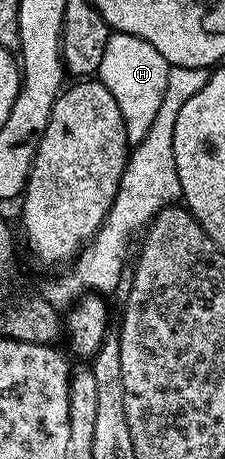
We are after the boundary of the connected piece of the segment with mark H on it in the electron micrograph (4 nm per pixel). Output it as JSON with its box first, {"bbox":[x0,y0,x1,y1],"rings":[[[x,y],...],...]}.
{"bbox":[97,32,170,144],"rings":[[[112,32],[105,47],[97,75],[113,93],[126,125],[128,144],[140,143],[153,125],[164,100],[170,63],[145,40],[131,34]]]}

